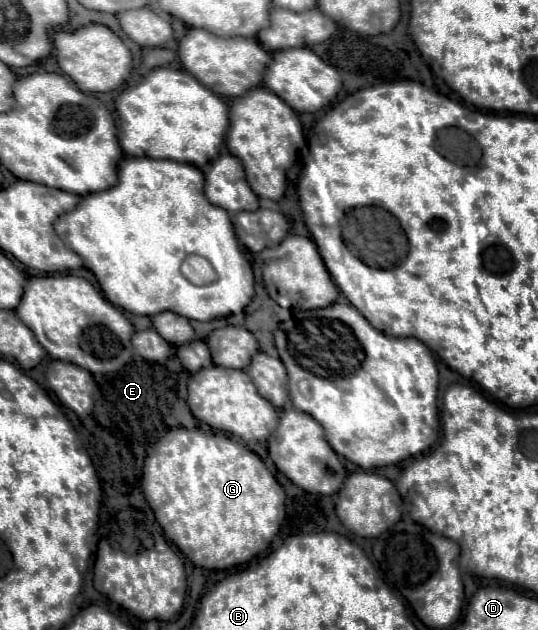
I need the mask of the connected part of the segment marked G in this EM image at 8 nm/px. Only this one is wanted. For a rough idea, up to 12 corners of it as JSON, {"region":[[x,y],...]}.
{"region":[[175,427],[141,489],[193,565],[269,547],[285,491],[239,441]]}

